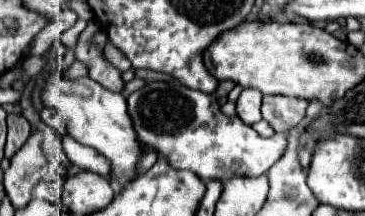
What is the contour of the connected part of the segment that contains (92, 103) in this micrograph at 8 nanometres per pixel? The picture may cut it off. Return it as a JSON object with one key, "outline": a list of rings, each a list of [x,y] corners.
{"outline":[[[53,73],[41,91],[41,101],[47,107],[57,109],[67,123],[67,133],[93,149],[97,149],[101,155],[105,155],[111,163],[113,173],[113,189],[119,193],[131,179],[135,179],[135,167],[141,157],[141,145],[137,141],[137,133],[133,129],[131,117],[127,113],[127,103],[121,93],[111,93],[109,89],[103,89],[97,81],[89,77],[79,79],[59,79],[59,73]]]}

